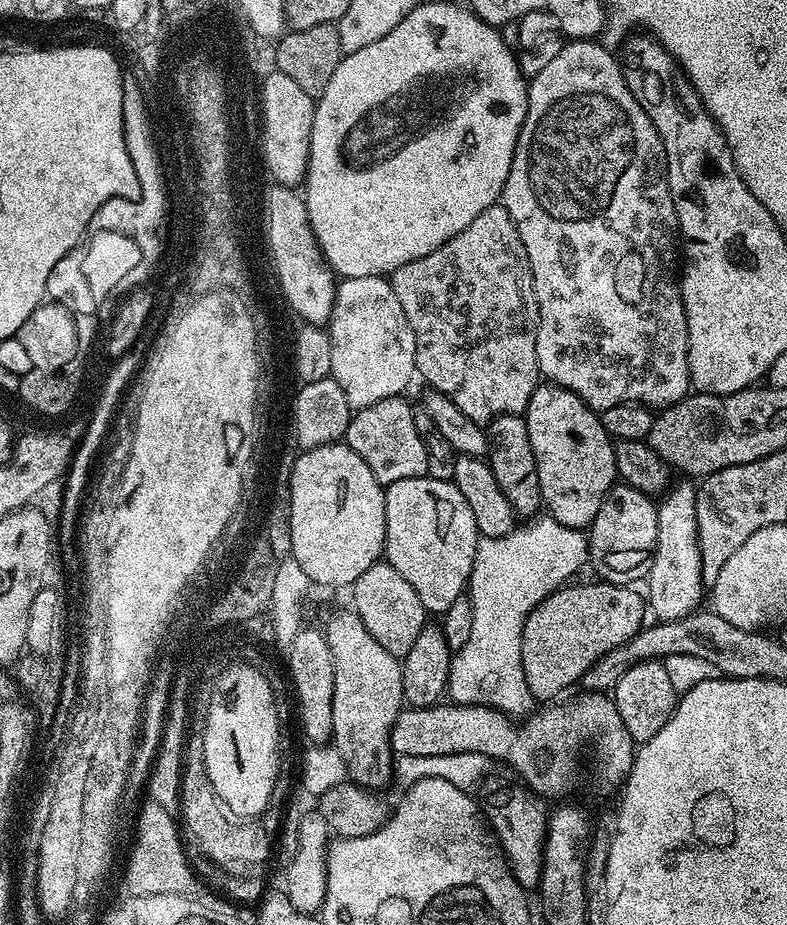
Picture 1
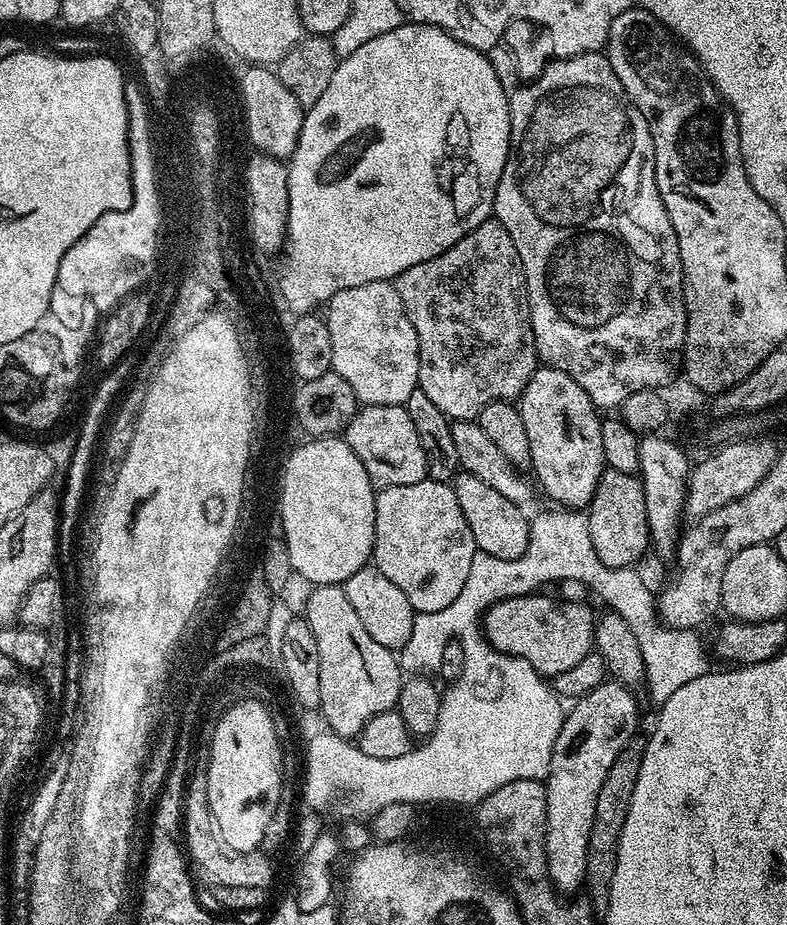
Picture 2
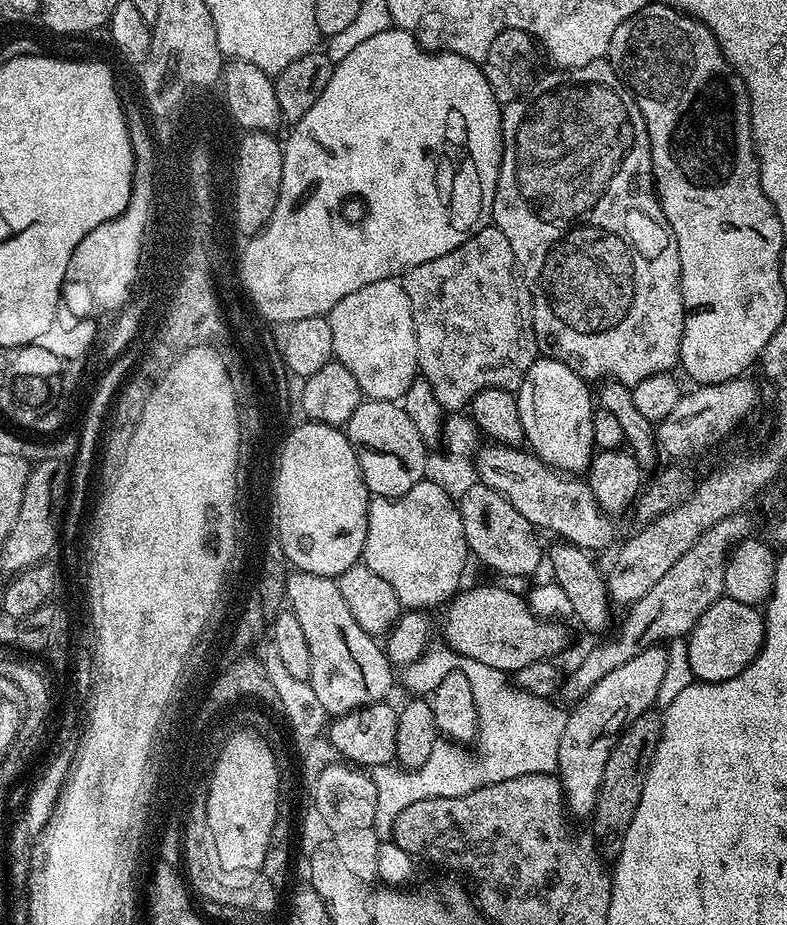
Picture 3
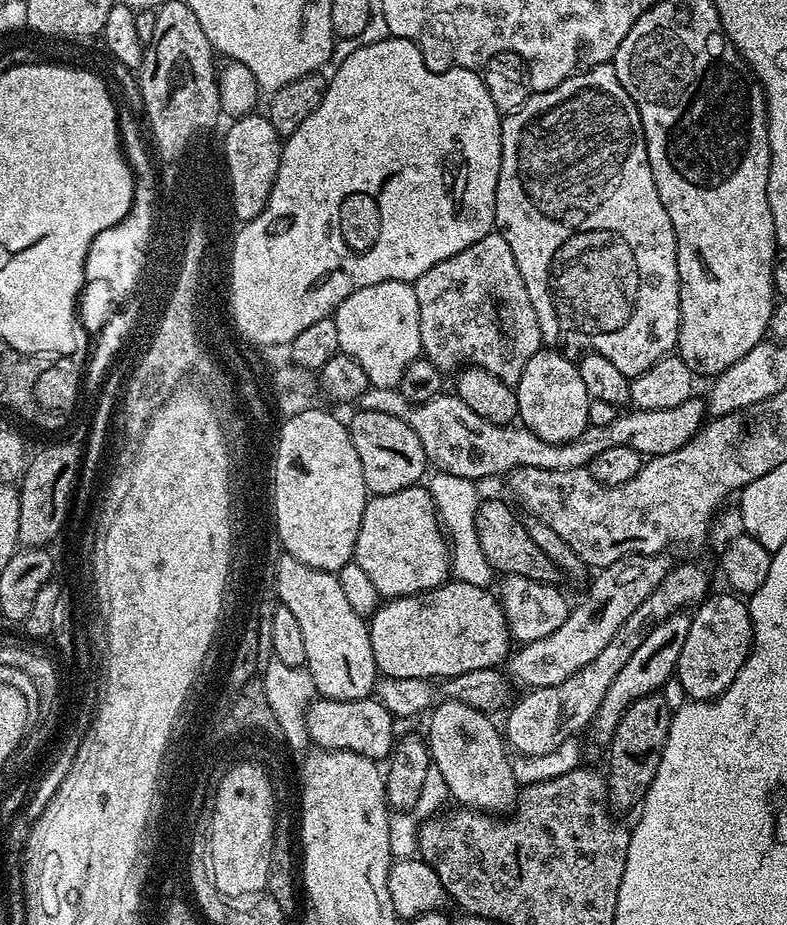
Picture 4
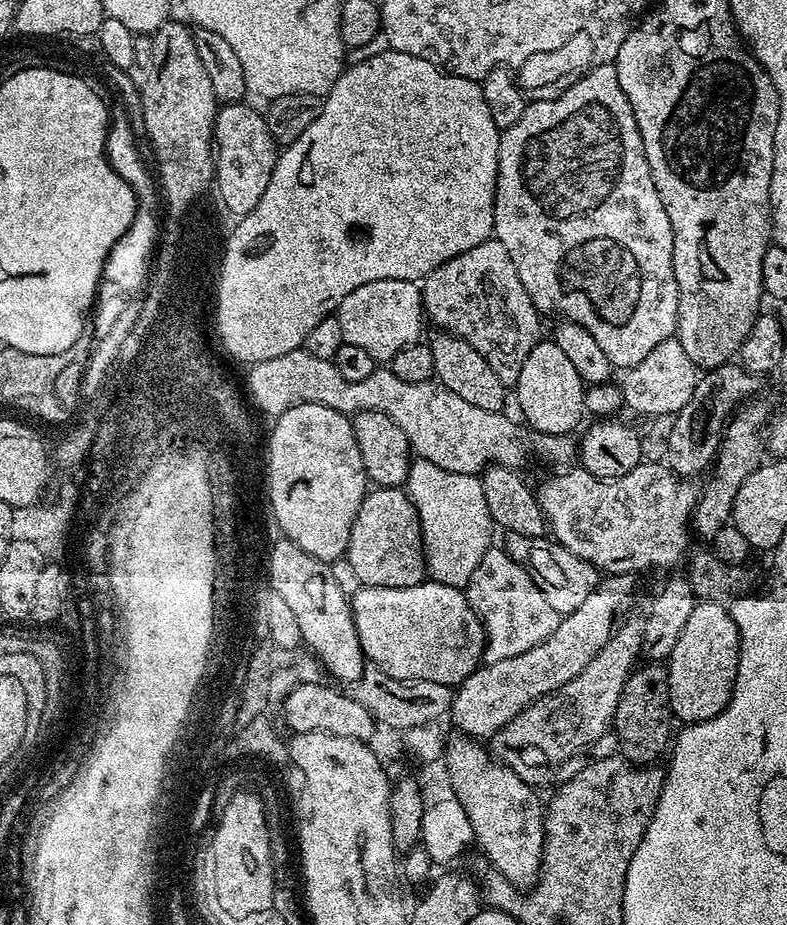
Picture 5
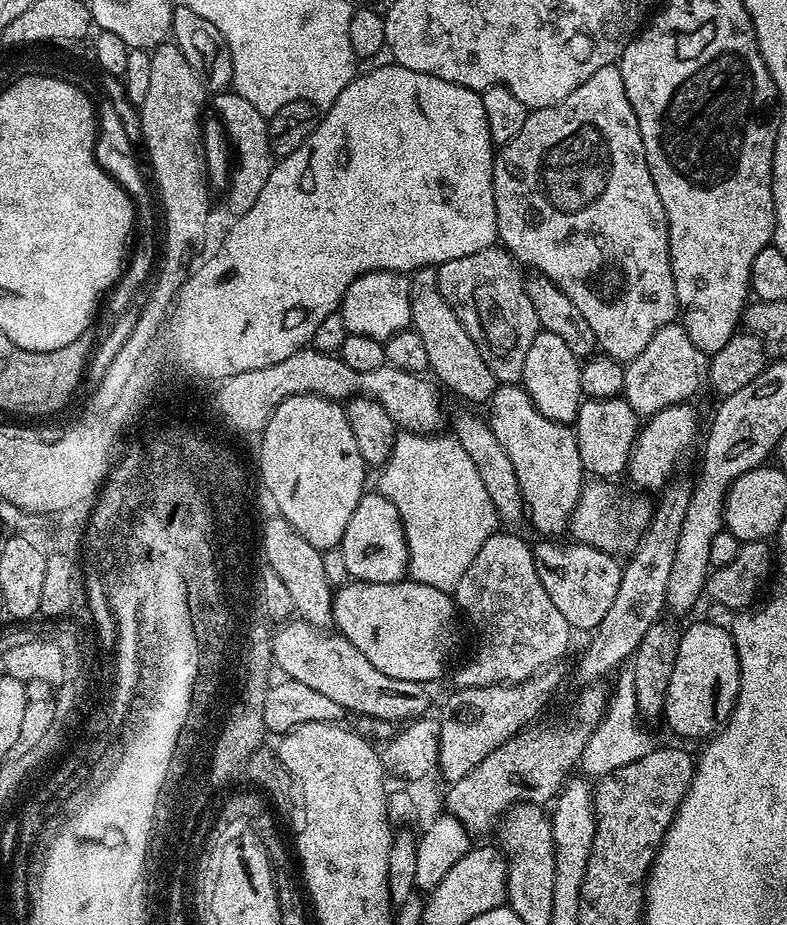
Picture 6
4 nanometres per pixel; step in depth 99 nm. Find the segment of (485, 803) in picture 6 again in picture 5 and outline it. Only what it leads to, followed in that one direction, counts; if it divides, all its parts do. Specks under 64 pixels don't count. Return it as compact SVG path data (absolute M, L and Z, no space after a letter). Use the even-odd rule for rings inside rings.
M626 620L613 631L606 646L602 646L602 650L598 650L598 654L590 658L586 670L582 670L578 678L570 678L566 686L535 700L491 736L490 752L495 759L514 770L514 774L521 776L529 784L540 786L550 776L549 769L547 772L540 768L544 760L549 760L549 765L552 766L569 760L570 757L583 753L584 747L587 749L594 745L597 739L613 727L624 681L637 667L636 655L641 655L644 647L645 621Z

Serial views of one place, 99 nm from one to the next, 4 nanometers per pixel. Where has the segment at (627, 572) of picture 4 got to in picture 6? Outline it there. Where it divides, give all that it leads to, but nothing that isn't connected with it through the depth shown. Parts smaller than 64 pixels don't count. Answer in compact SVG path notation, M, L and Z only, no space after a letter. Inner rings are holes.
M552 666L536 673L521 684L495 684L456 688L448 696L444 709L438 712L441 724L441 746L438 750L438 772L448 782L466 778L486 754L494 754L510 738L524 731L548 704L552 691L560 684L559 667Z

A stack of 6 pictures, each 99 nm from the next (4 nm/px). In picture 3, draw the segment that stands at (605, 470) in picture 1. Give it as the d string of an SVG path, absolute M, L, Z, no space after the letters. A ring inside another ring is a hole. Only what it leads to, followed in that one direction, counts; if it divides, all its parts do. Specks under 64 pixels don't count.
M538 358L526 370L520 387L516 389L516 401L518 402L518 414L522 418L522 430L527 447L532 455L538 457L543 464L549 464L558 472L569 474L587 473L594 455L596 443L594 442L594 392L590 389L589 381L582 379L570 366L566 366L557 360Z

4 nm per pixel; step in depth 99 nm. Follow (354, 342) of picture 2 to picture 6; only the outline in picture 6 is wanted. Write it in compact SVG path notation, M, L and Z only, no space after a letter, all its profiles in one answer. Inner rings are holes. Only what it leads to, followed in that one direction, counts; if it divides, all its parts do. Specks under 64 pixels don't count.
M367 272L348 287L338 311L349 333L385 341L411 325L411 289L411 279L403 272Z

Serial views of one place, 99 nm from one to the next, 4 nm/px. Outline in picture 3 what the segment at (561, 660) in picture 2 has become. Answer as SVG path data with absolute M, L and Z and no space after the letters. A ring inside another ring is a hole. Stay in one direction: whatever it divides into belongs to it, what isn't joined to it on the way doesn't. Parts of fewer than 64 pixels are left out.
M484 584L469 592L461 590L448 601L443 612L444 636L449 646L461 652L461 657L477 660L505 674L514 674L535 660L556 658L568 644L563 623L539 619L528 608L525 597L508 588Z

